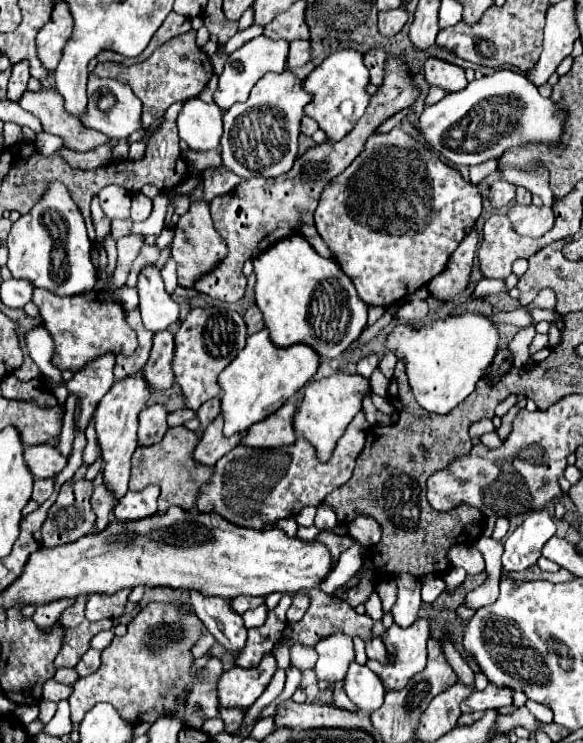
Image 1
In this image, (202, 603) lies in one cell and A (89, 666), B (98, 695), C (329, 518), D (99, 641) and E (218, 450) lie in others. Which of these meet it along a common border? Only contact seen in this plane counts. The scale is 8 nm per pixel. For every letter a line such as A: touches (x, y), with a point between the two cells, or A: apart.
A: apart
B: touches (198, 616)
C: apart
D: apart
E: apart

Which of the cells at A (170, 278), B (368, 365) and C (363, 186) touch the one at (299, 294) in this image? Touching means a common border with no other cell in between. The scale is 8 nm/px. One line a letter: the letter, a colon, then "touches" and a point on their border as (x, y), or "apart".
A: apart
B: apart
C: touches (351, 280)

